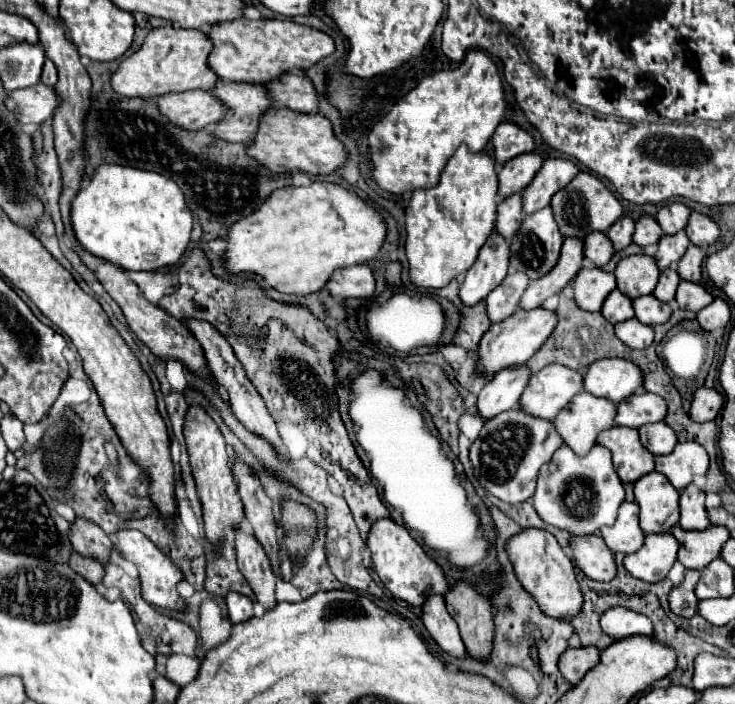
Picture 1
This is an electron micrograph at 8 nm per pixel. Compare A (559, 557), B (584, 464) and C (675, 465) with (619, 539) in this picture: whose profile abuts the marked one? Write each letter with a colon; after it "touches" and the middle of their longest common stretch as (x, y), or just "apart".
A: apart
B: touches (614, 521)
C: apart

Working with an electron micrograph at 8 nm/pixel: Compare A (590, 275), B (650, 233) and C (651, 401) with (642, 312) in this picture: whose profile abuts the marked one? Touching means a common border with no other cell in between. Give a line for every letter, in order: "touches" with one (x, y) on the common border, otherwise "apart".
A: apart
B: apart
C: apart

